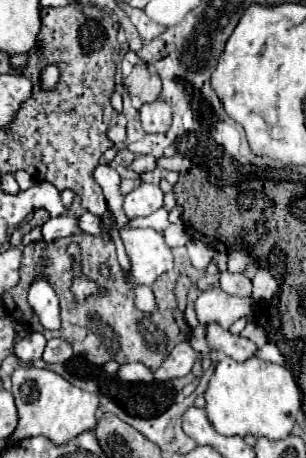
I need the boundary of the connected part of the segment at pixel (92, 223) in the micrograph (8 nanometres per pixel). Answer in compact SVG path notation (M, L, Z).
M86 212L85 214L79 217L80 228L85 233L100 236L103 235L105 240L110 240L110 237L106 234L103 234L100 224L102 223L101 219L90 212Z

